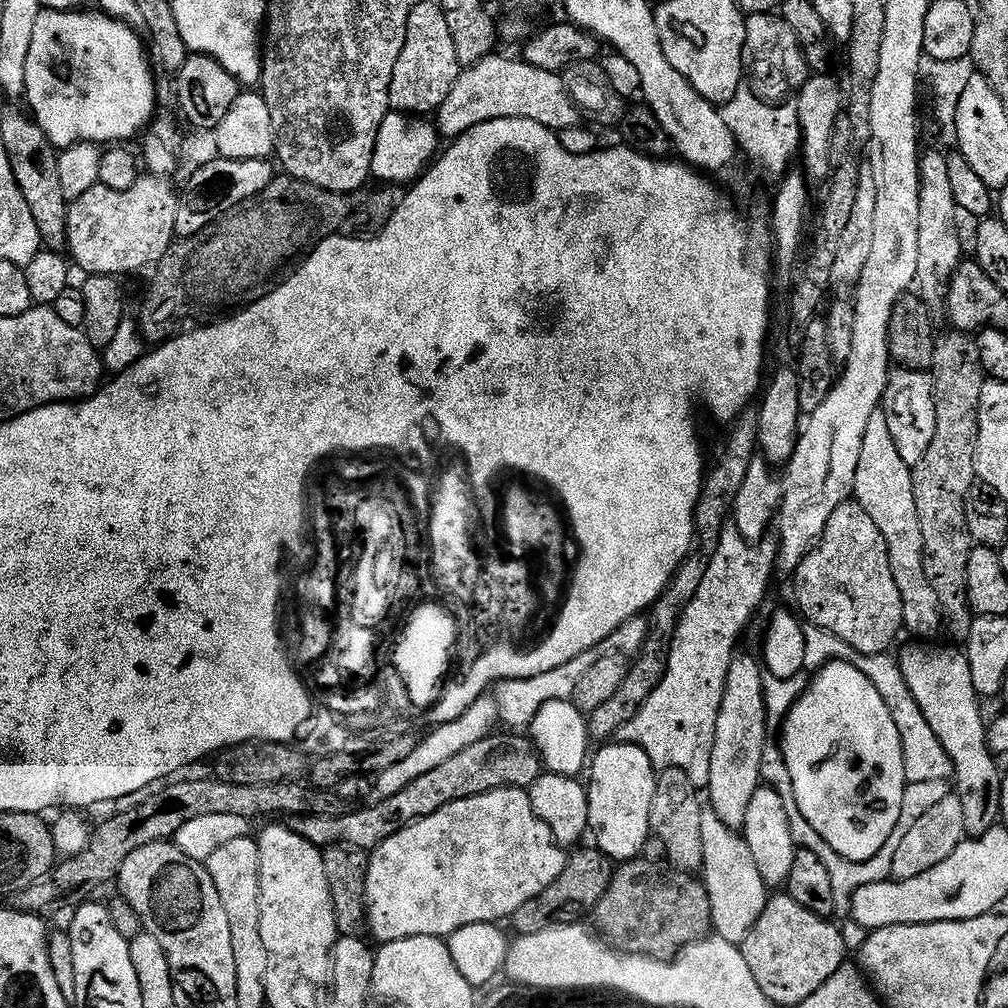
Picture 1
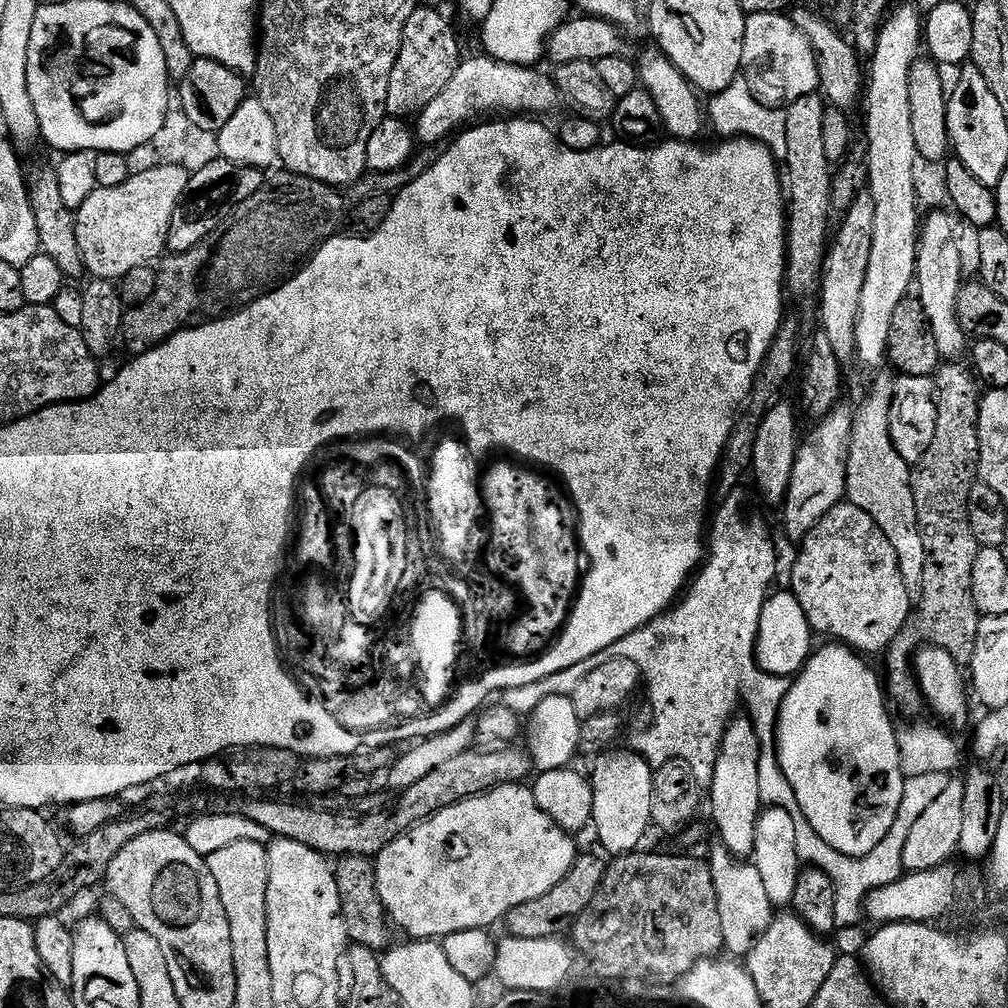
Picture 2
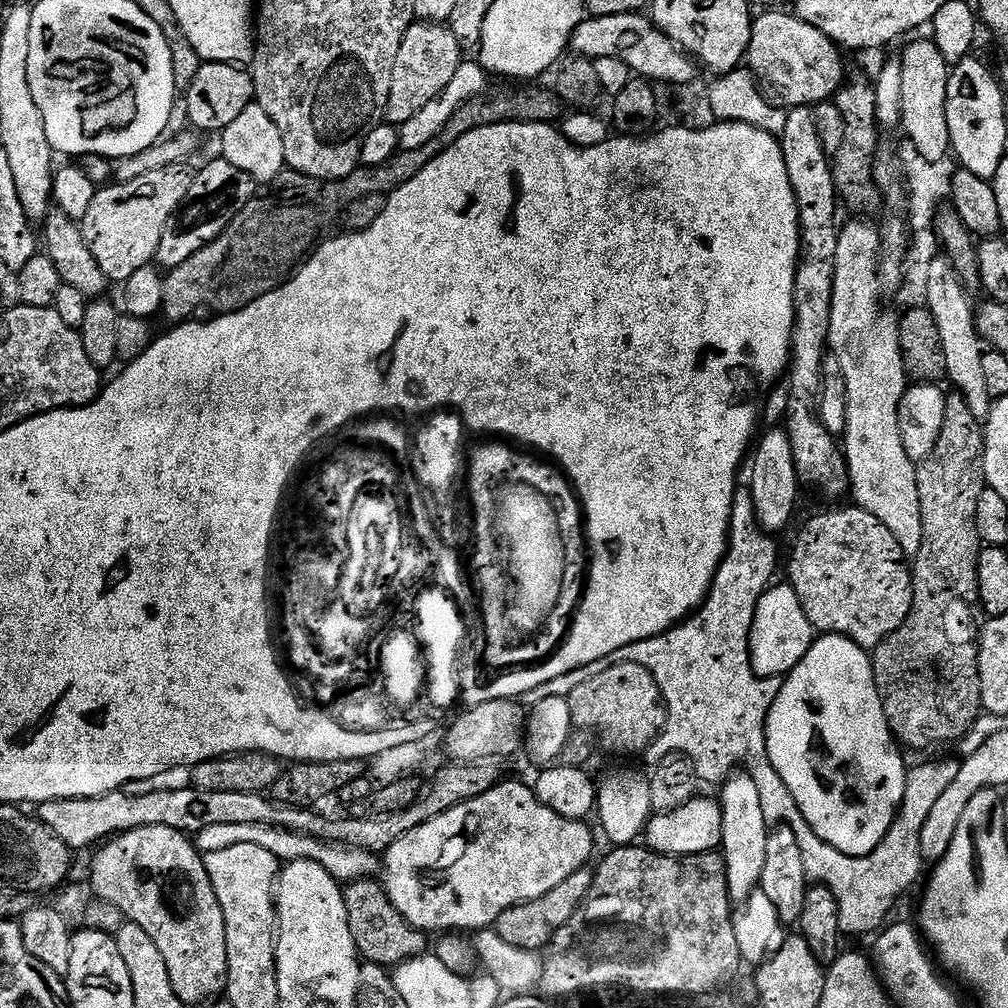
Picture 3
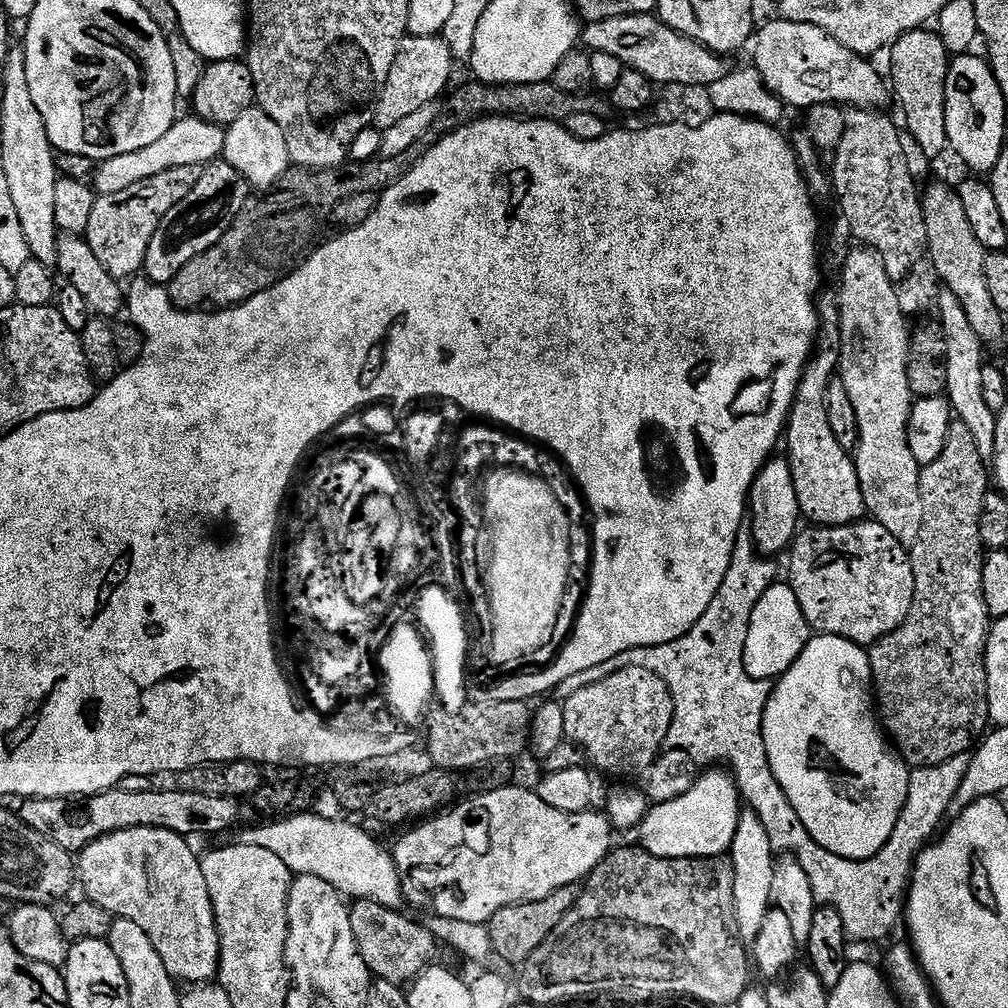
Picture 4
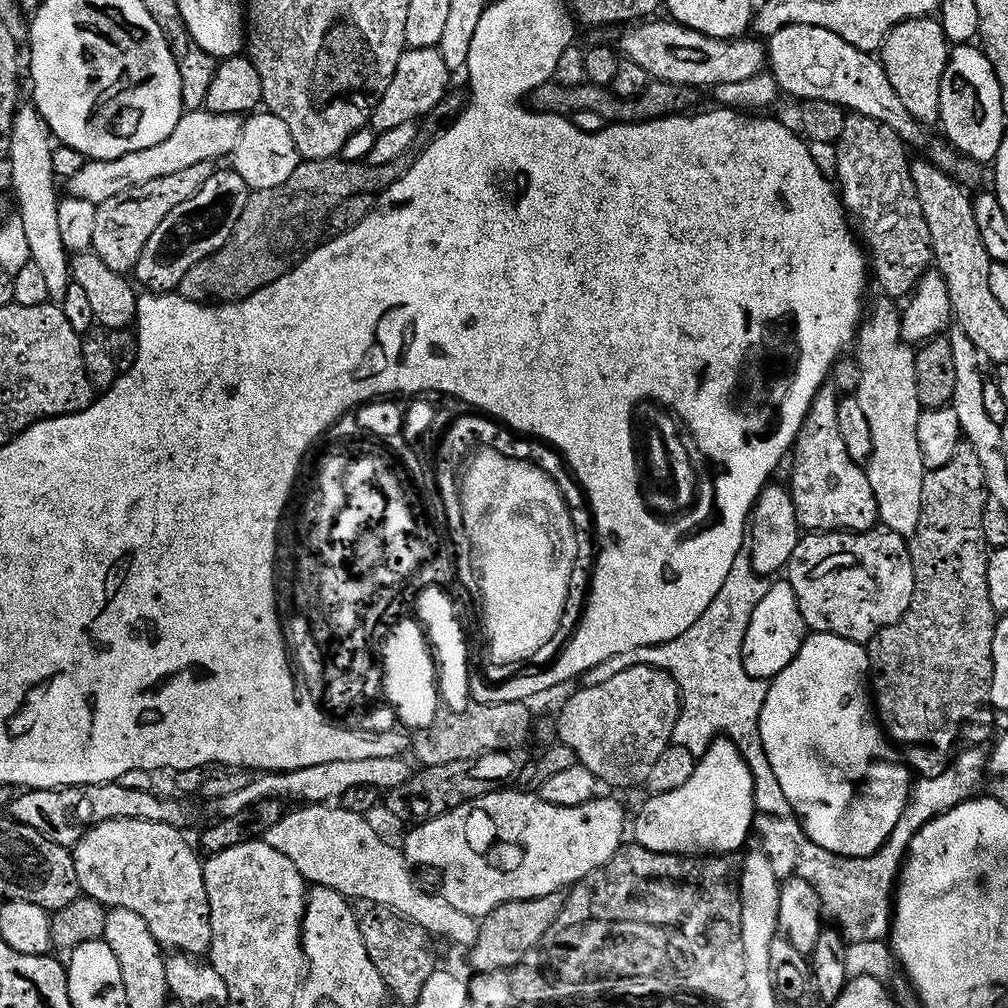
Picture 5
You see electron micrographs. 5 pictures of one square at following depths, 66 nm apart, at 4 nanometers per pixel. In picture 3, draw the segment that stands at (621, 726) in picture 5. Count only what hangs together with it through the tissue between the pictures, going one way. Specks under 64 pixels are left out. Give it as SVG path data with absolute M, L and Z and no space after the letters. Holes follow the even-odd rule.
M637 664L611 666L610 670L575 687L567 698L573 725L594 733L603 751L605 748L620 756L647 753L648 747L664 729L668 717L668 711L664 709L664 696L654 674L650 674L646 666Z

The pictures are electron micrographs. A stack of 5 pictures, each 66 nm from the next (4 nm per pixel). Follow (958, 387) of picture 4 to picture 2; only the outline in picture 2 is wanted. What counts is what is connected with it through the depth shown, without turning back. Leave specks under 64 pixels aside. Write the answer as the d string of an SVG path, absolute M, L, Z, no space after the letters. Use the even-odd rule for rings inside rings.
M937 210L927 213L920 229L920 247L916 249L916 279L914 286L930 318L930 330L934 330L934 342L938 342L941 357L948 362L956 362L960 355L970 348L970 337L960 325L958 300L960 290L966 283L964 277L964 260L960 257L960 244L956 241L956 224L953 213L948 210Z

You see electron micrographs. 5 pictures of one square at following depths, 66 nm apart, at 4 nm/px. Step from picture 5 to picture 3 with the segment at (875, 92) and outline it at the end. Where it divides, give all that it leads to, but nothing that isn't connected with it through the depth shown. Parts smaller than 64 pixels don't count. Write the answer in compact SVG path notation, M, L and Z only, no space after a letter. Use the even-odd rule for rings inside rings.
M768 10L753 19L747 67L757 81L769 80L784 95L785 105L815 106L831 101L846 80L841 49L822 30L786 13Z

